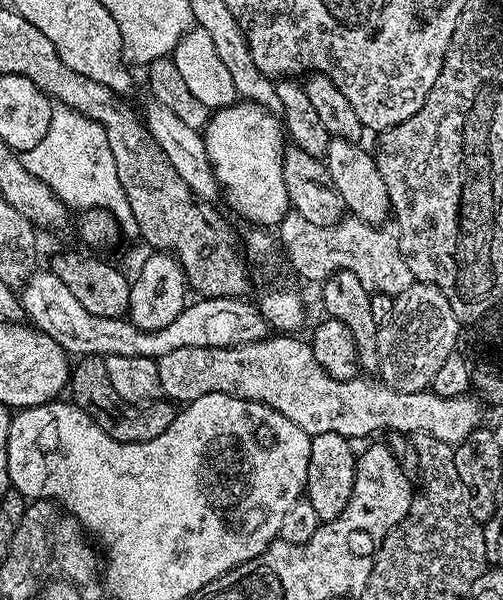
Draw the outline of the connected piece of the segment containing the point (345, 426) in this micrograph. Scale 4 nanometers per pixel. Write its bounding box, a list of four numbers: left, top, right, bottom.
[158,333,481,445]

